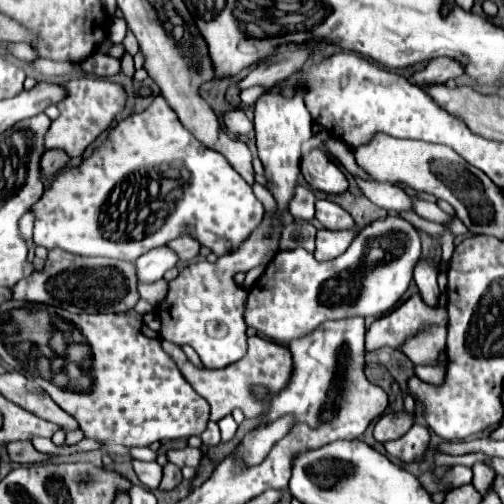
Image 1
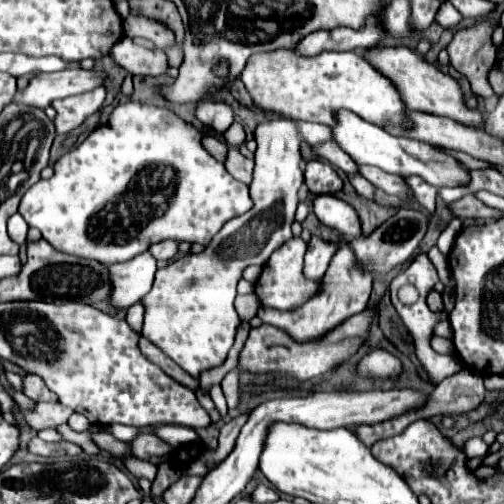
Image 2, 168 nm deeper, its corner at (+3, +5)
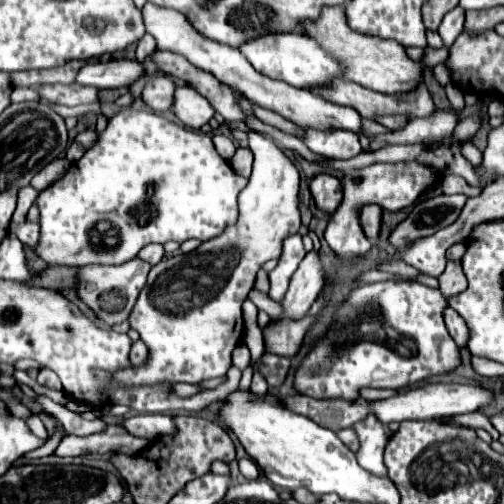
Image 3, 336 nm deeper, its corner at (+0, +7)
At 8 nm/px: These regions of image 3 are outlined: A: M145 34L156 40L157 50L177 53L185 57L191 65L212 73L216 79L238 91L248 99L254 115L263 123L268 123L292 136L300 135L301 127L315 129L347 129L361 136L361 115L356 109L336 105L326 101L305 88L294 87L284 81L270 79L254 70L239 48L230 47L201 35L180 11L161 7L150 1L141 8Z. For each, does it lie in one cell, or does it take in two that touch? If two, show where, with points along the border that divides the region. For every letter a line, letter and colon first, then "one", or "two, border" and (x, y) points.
A: two, border (248, 100), (251, 99), (259, 106), (264, 106), (278, 112), (291, 120), (299, 129)

